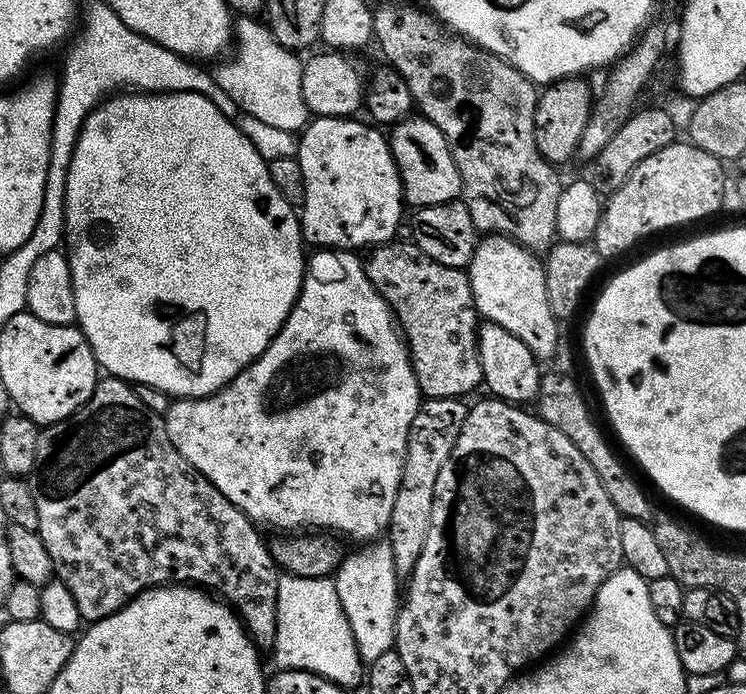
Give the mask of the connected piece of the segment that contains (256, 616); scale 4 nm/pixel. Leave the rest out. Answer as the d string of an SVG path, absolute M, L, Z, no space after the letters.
M105 375L103 378L97 379L90 398L77 412L67 416L59 424L41 427L38 438L38 455L34 457L34 470L30 477L30 483L34 494L34 506L38 506L36 532L42 538L42 546L46 546L46 551L50 554L55 579L61 580L66 586L66 590L70 590L70 594L78 606L81 621L104 620L110 614L127 606L137 594L148 588L158 588L162 584L191 584L211 590L219 599L223 600L240 617L257 649L275 649L276 603L278 602L278 582L281 573L277 569L271 547L266 543L266 540L264 544L263 538L260 537L261 529L254 521L245 512L238 510L238 506L234 506L234 502L230 502L230 498L226 498L226 494L222 494L222 490L218 490L218 486L211 484L197 468L190 466L190 462L186 462L186 458L182 458L182 454L178 454L174 442L170 442L170 434L164 425L163 415L150 410L150 406L146 406L146 402L142 402L142 398L138 398L136 389L131 383Z

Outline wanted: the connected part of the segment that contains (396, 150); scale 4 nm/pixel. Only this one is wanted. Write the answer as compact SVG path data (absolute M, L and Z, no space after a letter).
M413 114L399 124L391 125L388 145L400 175L405 205L413 209L438 206L461 195L458 166L450 154L450 146L442 130L438 130L434 122L419 114Z

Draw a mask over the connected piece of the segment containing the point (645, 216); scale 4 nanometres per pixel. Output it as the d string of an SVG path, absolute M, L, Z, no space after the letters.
M673 142L665 148L657 148L640 157L638 166L632 168L630 178L622 182L622 186L611 193L612 196L603 201L600 210L600 221L596 227L594 243L601 257L616 256L624 254L631 240L645 232L648 235L656 231L664 231L663 224L673 223L675 220L688 220L691 216L697 216L699 221L704 218L701 212L708 217L716 214L720 208L720 199L724 196L724 168L725 165L714 154L706 154L698 146L690 142Z

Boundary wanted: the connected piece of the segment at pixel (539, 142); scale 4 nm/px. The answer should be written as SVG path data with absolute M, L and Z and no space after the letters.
M565 76L554 84L549 84L536 97L534 110L534 138L540 156L553 166L561 166L580 150L582 130L586 130L594 107L594 92L580 76Z

